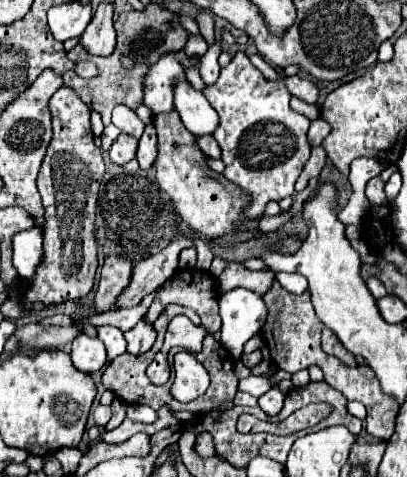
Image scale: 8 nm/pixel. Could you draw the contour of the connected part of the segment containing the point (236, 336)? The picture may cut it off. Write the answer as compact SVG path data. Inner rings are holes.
M233 288L229 292L223 292L219 296L219 314L223 320L221 326L221 344L231 352L231 356L237 360L243 352L243 344L255 336L259 332L259 328L263 326L265 318L267 318L267 308L261 300L259 294L247 290L247 288Z

